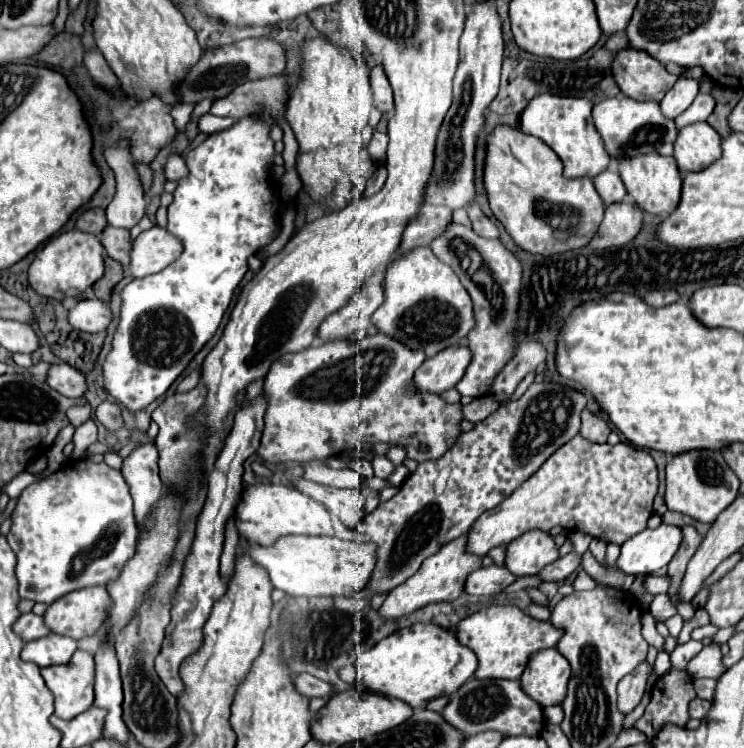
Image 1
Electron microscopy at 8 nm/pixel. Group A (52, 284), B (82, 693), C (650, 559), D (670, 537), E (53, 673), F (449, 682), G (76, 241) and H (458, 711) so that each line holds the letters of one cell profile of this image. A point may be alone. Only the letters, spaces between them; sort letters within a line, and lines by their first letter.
A G
B E
C D
F
H

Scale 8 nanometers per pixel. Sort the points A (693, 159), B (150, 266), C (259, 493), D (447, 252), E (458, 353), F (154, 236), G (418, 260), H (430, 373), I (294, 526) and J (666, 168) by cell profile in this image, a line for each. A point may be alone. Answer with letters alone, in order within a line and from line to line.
A
B F
C I
D
E H
G
J

